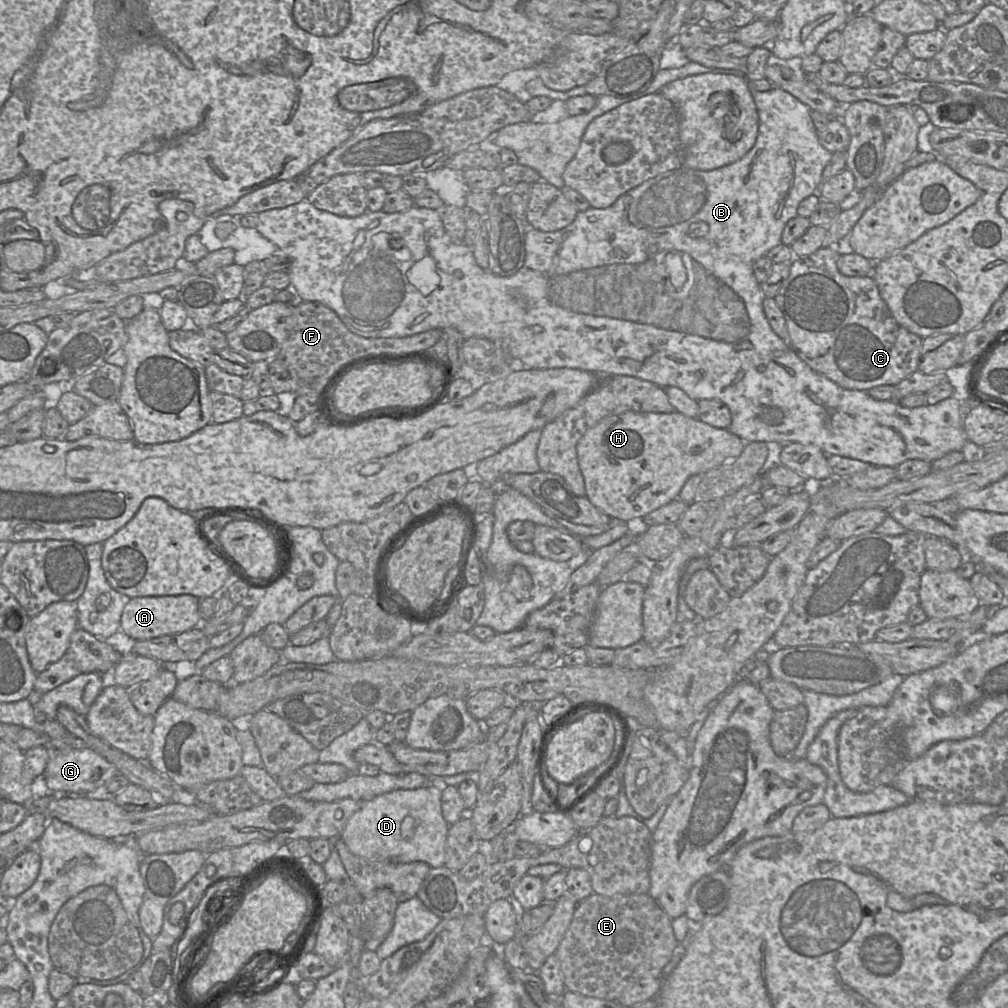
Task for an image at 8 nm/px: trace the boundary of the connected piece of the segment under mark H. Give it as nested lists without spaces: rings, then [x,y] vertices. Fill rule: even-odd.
[[[628,411],[609,416],[590,428],[577,444],[577,458],[588,500],[611,518],[635,521],[636,524],[647,514],[676,499],[691,476],[702,475],[737,458],[742,453],[745,443],[749,441],[742,440],[728,429],[713,427],[698,418],[690,418],[677,411],[672,413]]]

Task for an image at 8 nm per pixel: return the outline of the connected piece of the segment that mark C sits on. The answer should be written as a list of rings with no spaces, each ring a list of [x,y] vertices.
[[[828,246],[821,247],[808,256],[794,257],[790,262],[789,276],[775,296],[775,301],[782,311],[787,324],[790,347],[813,370],[824,375],[844,389],[868,391],[879,385],[897,385],[918,370],[918,359],[923,338],[910,332],[895,320],[886,303],[880,296],[878,287],[872,276],[845,276],[840,273],[837,267],[839,257],[840,254]]]

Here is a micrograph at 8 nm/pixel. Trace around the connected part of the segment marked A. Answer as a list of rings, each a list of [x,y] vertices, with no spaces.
[[[190,594],[166,596],[140,596],[125,605],[120,629],[135,640],[148,640],[159,636],[177,634],[198,627],[202,623],[199,598]]]

